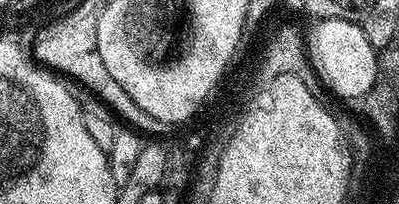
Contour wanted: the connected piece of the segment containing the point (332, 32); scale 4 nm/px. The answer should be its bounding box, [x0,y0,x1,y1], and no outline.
[306,19,379,100]

